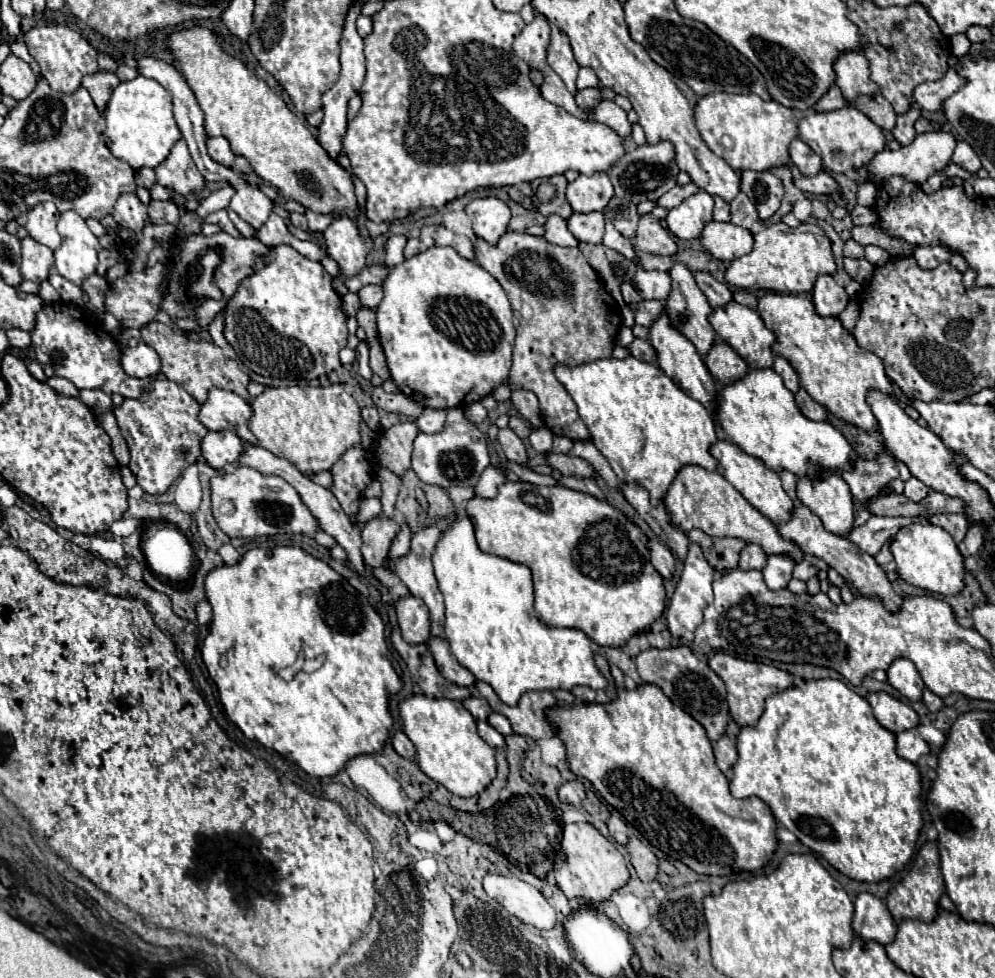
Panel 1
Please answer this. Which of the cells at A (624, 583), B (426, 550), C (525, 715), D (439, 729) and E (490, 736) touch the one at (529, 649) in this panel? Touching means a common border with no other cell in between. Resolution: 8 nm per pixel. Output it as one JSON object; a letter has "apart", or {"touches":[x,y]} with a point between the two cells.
{"A":{"touches":[532,585]},"B":{"touches":[438,588]},"C":{"touches":[518,700]},"D":"apart","E":"apart"}

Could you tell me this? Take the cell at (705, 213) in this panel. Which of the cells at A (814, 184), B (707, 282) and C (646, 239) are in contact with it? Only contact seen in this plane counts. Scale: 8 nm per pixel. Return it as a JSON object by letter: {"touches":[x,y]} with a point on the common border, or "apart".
{"A":"apart","B":"apart","C":{"touches":[670,232]}}

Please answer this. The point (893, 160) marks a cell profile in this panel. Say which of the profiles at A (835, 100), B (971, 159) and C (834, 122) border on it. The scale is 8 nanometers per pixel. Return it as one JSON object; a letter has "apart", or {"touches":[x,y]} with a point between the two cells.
{"A":"apart","B":{"touches":[953,150]},"C":{"touches":[875,154]}}

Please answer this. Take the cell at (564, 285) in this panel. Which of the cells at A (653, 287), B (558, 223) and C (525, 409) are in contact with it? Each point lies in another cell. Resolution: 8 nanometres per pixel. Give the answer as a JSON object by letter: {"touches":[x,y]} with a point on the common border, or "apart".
{"A":"apart","B":{"touches":[558,244]},"C":{"touches":[537,400]}}

